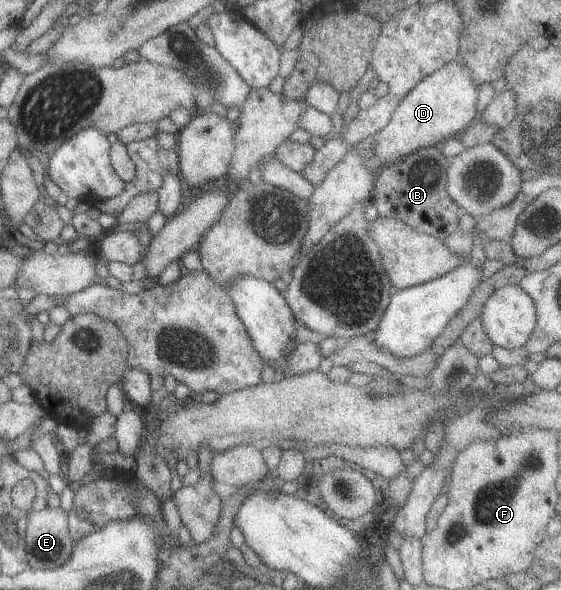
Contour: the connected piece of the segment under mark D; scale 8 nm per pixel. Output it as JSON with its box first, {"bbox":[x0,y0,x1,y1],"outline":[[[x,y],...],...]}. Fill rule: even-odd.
{"bbox":[373,61,478,166],"outline":[[[449,61],[440,69],[421,79],[398,102],[390,119],[373,138],[373,158],[381,166],[389,165],[418,148],[438,147],[447,139],[461,134],[467,125],[477,119],[475,108],[478,88],[471,82],[467,67]]]}

